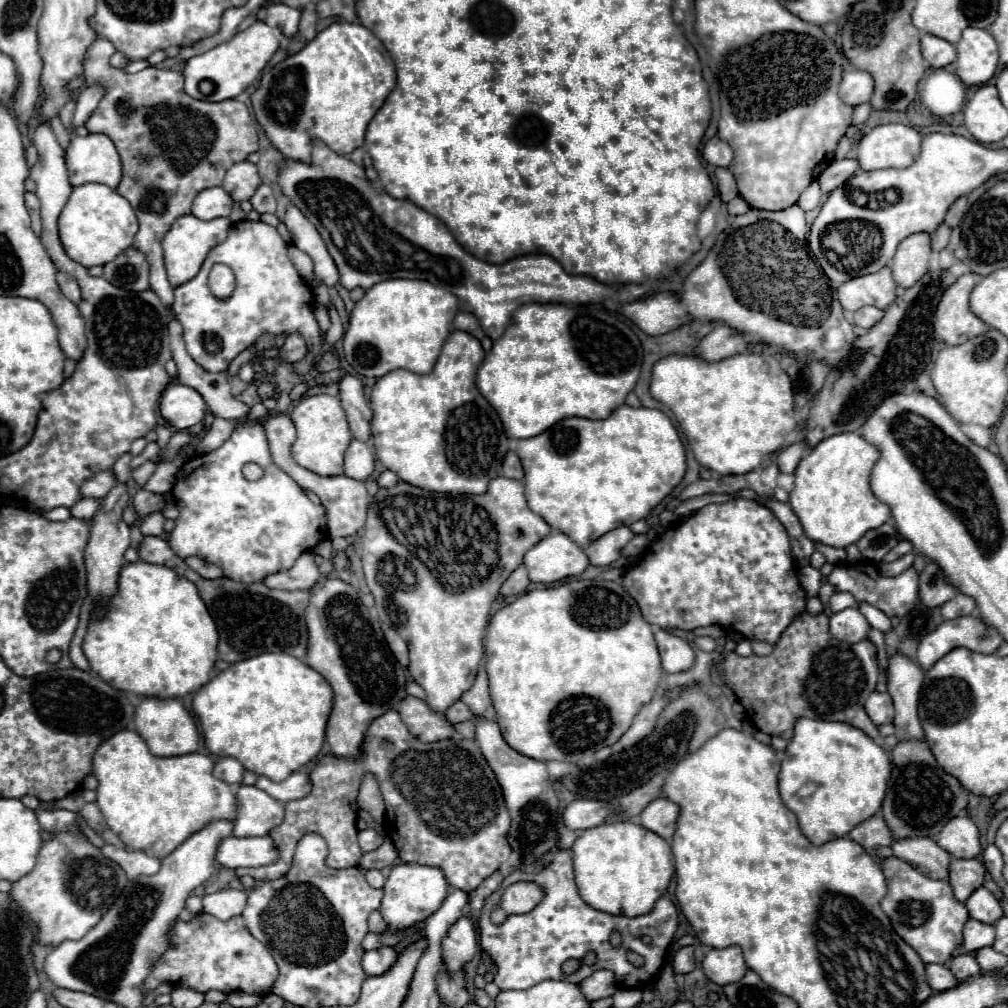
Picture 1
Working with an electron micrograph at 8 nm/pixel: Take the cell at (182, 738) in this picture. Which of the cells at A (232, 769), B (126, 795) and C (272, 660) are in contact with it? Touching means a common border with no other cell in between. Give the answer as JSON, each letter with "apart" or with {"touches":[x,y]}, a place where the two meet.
{"A":"apart","B":{"touches":[158,755]},"C":{"touches":[196,722]}}

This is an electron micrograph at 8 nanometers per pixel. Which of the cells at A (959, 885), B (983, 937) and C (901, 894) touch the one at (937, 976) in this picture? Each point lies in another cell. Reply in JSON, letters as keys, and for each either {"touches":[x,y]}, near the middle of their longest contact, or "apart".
{"A":"apart","B":"apart","C":{"touches":[937,963]}}

